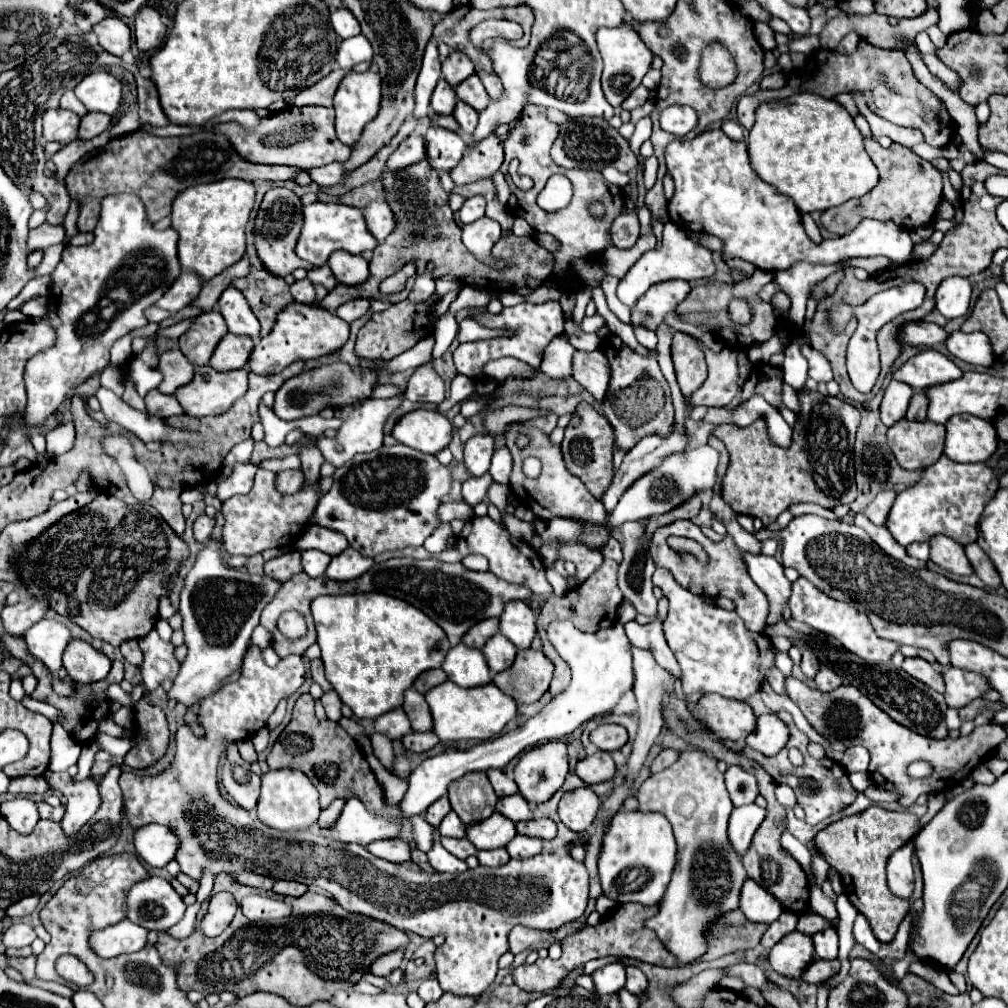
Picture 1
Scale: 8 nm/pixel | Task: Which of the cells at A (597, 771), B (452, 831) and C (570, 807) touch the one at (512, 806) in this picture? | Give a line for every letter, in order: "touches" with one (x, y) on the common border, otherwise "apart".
A: apart
B: apart
C: apart

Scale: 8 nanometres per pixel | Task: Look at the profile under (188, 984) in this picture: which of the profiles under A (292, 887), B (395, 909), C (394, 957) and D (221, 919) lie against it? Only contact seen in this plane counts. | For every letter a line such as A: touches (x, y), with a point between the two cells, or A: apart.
A: touches (297, 896)
B: touches (360, 914)
C: touches (382, 954)
D: touches (224, 930)

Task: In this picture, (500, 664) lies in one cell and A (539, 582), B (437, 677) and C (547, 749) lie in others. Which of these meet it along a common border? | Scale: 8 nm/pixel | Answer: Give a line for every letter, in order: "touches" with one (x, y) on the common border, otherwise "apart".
A: apart
B: apart
C: apart

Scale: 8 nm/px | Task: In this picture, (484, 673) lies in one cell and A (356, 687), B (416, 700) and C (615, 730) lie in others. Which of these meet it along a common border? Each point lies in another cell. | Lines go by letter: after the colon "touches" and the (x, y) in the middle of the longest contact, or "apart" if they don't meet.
A: touches (445, 657)
B: apart
C: apart

